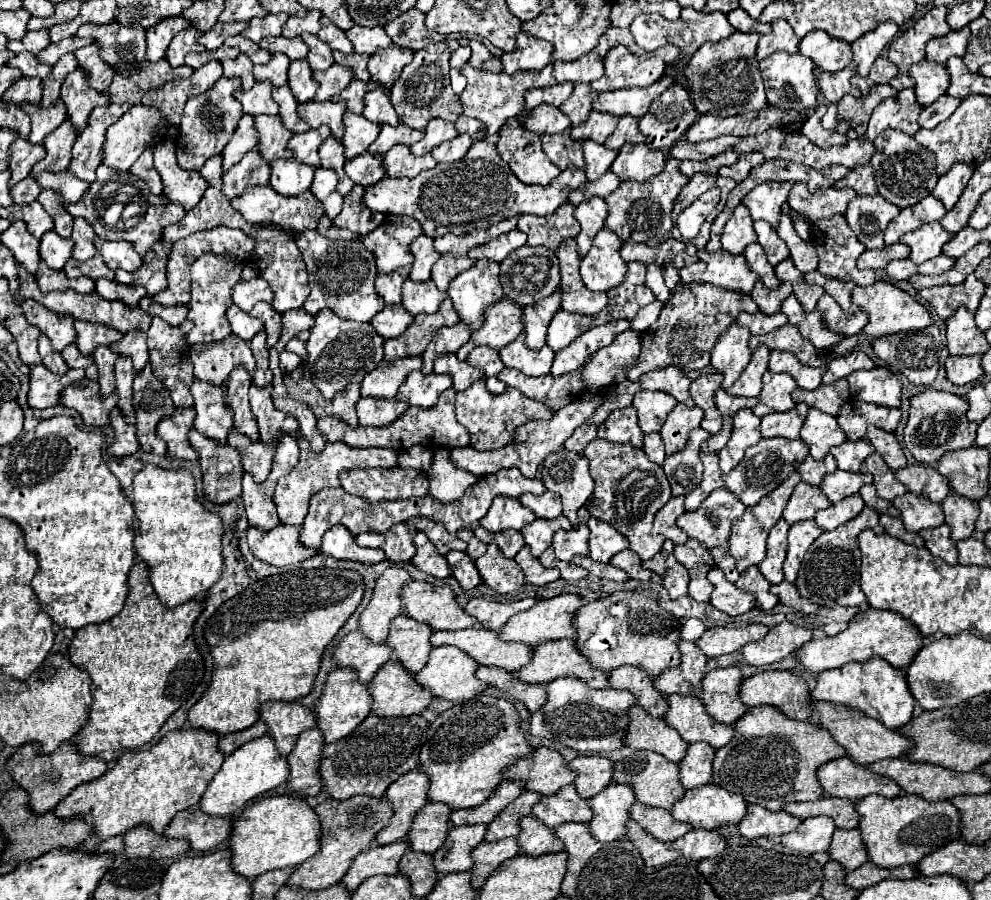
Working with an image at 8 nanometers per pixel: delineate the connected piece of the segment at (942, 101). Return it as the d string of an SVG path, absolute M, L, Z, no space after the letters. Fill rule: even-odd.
M944 94L944 96L940 96L934 104L926 106L926 108L920 112L918 124L920 124L922 128L934 128L936 124L940 124L940 122L944 122L946 118L950 118L950 114L958 108L958 104L960 104L958 98Z

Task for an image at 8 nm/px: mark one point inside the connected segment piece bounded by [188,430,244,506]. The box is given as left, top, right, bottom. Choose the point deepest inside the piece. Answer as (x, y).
(221, 469)

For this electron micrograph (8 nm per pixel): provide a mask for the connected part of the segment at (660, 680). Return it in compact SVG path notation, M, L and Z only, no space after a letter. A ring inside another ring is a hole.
M678 642L682 662L674 668L664 670L658 678L654 678L654 688L668 696L668 694L680 694L680 696L700 696L702 692L702 676L706 674L704 666L708 662L706 654L694 644L694 642Z

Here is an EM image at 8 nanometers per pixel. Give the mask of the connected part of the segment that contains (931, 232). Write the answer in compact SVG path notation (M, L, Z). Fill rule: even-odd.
M930 222L930 224L924 224L922 228L914 230L914 232L908 232L906 236L902 236L902 244L910 246L912 254L910 254L910 260L914 264L922 264L926 260L932 260L936 256L942 254L942 246L952 238L950 232L946 232L940 222Z

